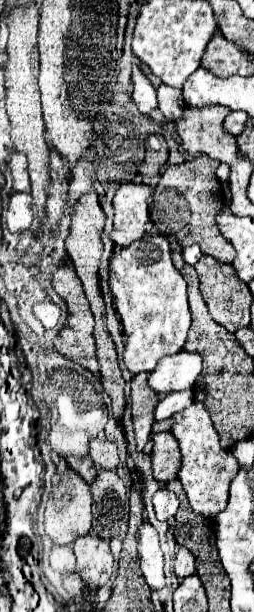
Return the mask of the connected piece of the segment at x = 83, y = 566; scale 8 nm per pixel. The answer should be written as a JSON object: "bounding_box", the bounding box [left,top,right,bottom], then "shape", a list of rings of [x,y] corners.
{"bounding_box":[74,533,114,587],"shape":[[[88,533],[74,543],[76,553],[76,573],[90,587],[102,587],[108,583],[114,571],[114,557],[108,543],[104,543],[96,533]]]}

